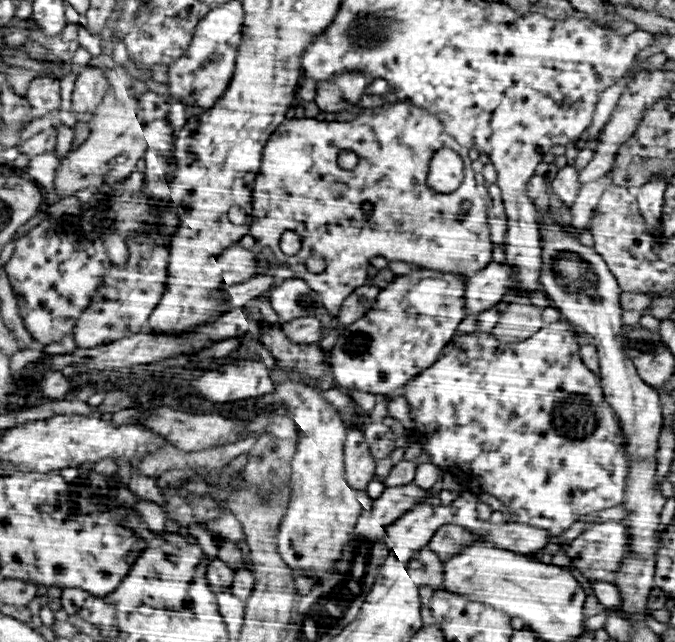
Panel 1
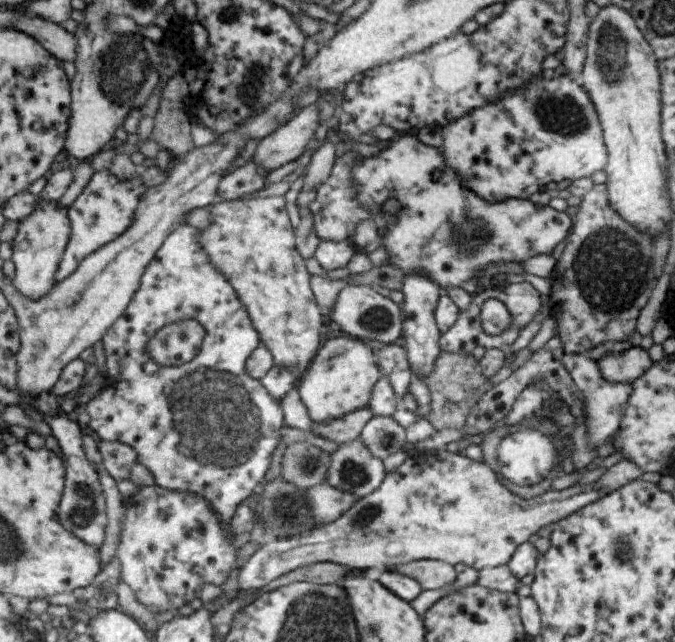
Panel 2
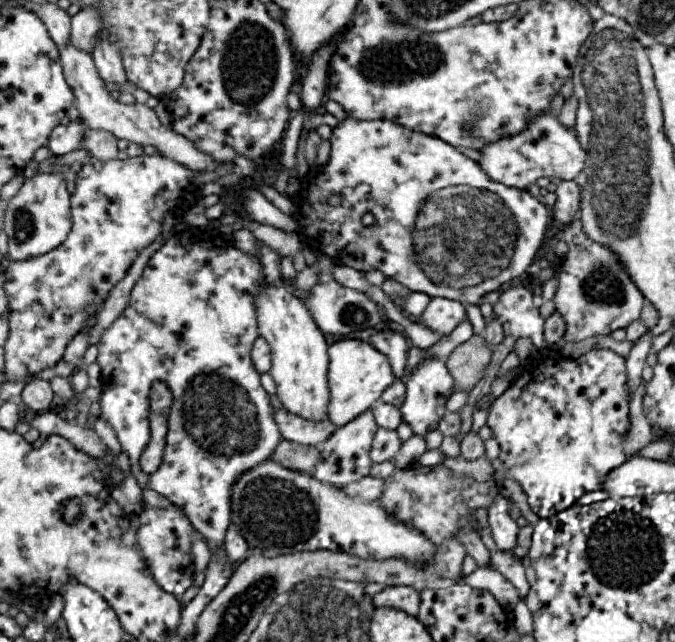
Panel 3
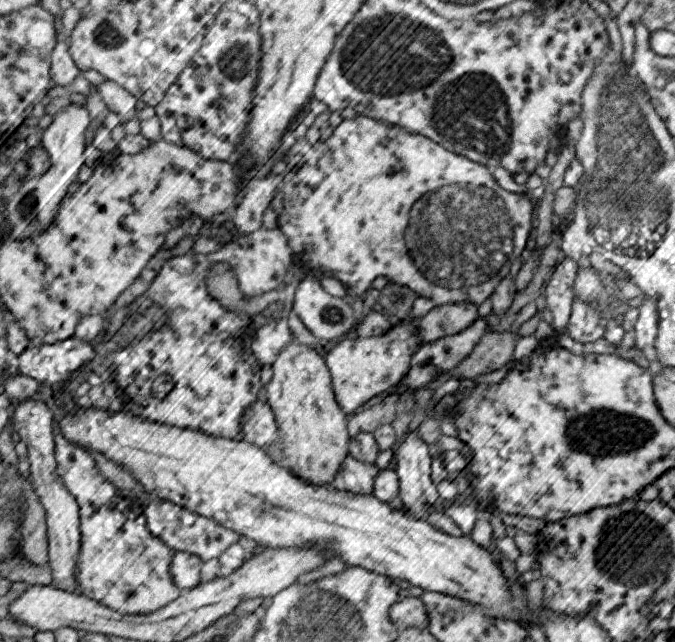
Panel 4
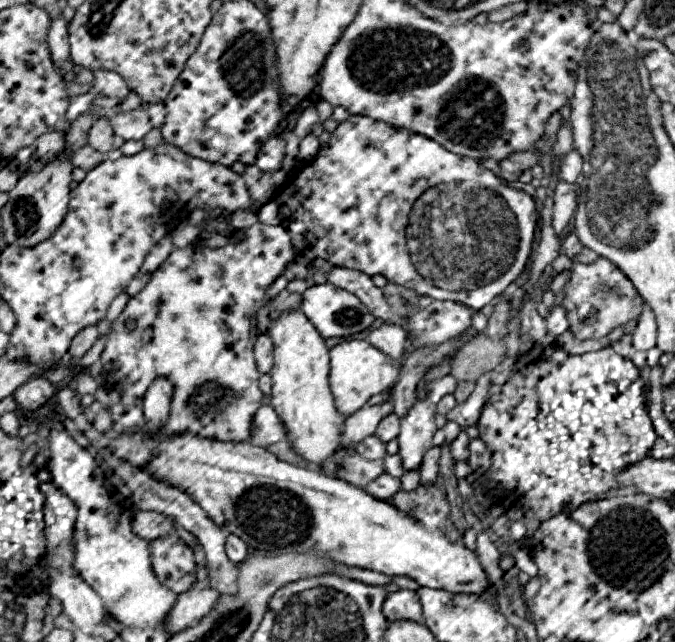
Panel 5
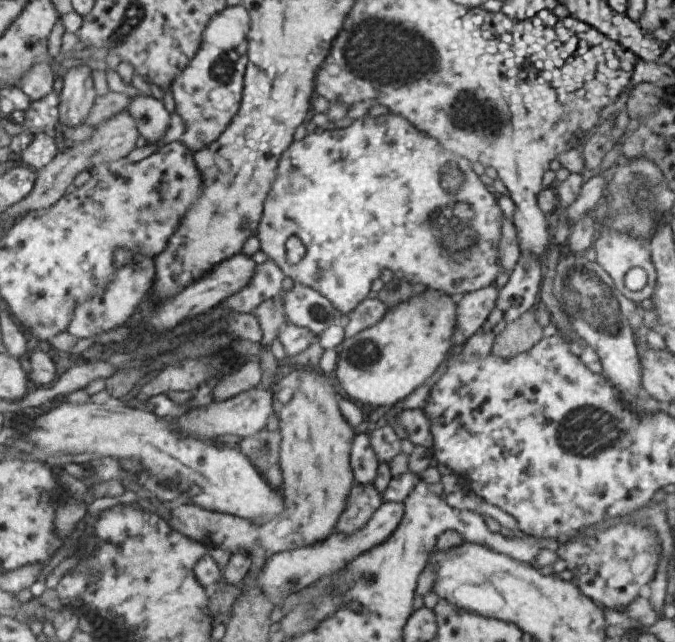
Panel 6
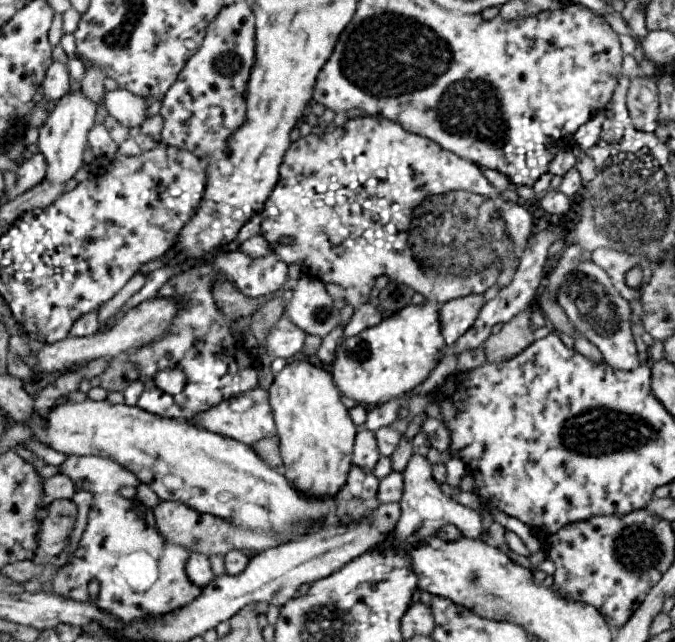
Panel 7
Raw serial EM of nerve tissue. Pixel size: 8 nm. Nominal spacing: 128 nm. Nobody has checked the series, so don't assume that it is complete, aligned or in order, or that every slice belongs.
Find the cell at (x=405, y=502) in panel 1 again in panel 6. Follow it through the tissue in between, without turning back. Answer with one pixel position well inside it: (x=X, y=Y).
(x=287, y=573)

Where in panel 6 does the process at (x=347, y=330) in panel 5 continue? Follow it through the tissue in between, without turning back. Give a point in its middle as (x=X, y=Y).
(x=305, y=307)

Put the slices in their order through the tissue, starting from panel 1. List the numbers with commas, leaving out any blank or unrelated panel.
1, 6, 7, 4, 5, 3, 2

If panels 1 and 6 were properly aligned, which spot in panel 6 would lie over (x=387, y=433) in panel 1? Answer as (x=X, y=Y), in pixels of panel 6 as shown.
(x=394, y=443)

